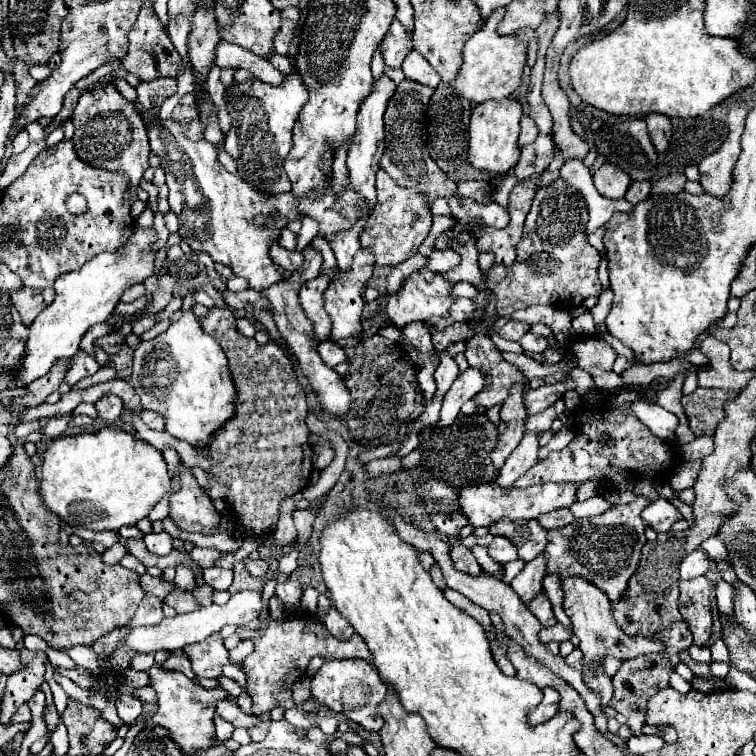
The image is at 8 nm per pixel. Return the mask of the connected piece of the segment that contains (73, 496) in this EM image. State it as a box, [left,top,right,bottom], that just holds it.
[39,427,171,531]

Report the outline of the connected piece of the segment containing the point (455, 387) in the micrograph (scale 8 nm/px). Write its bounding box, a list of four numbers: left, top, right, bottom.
[431,369,483,429]

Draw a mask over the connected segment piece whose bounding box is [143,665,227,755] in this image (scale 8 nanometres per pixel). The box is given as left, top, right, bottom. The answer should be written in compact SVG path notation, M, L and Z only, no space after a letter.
M159 665L151 667L147 673L151 679L151 687L159 695L159 711L153 719L145 722L143 729L150 731L154 725L163 725L169 731L169 737L177 743L177 747L185 755L197 755L197 751L209 749L211 741L215 739L213 715L215 715L217 703L221 699L227 699L227 691L221 687L203 689L195 685L191 679L187 679L185 675L179 675L177 671L163 671Z

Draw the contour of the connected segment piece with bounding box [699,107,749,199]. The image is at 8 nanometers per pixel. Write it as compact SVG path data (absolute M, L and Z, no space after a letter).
M733 107L727 117L727 127L729 127L729 137L717 149L715 153L707 155L699 163L699 183L703 191L711 197L725 197L729 193L729 187L733 183L733 165L739 159L741 153L741 133L745 127L745 117L749 109L747 107Z

